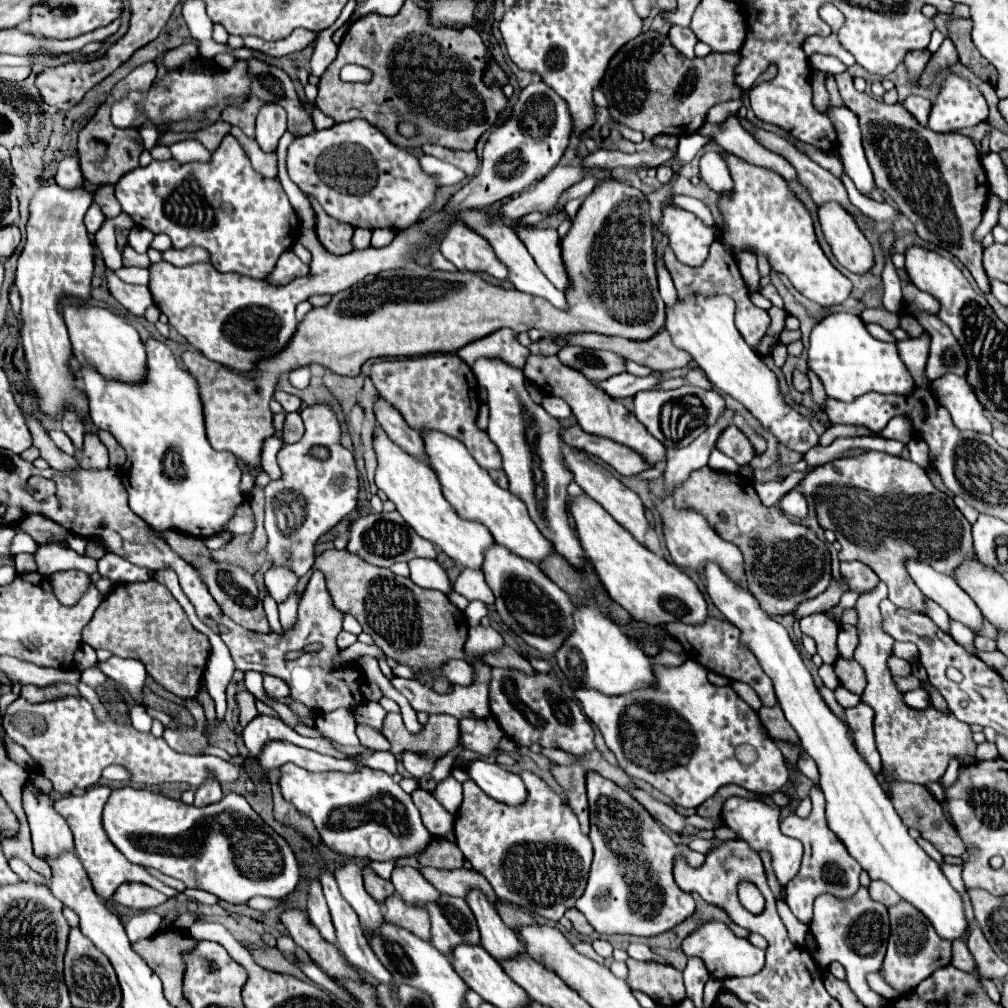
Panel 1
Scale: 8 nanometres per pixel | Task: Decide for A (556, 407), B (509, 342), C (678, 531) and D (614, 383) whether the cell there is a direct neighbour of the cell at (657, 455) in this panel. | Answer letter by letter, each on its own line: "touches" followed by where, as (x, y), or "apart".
A: touches (562, 399)
B: touches (526, 359)
C: apart
D: touches (607, 393)

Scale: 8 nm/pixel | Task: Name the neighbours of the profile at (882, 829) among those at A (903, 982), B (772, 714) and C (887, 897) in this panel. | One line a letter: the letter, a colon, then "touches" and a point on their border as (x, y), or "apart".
A: touches (928, 921)
B: touches (789, 723)
C: touches (890, 887)

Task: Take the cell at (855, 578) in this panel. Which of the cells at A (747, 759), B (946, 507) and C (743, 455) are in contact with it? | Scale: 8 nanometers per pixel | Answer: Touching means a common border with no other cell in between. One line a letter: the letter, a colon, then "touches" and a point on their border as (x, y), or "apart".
A: apart
B: touches (864, 564)
C: apart

